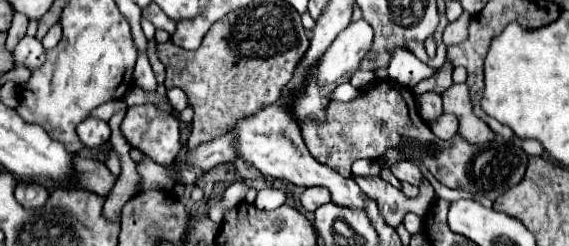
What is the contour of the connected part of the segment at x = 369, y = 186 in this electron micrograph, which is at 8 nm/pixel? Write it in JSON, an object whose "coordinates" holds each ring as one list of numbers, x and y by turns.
{"coordinates":[[353,177,353,179,357,181,357,185,365,195,377,201,383,219,391,227,397,227,407,211,420,217,425,216,435,198,434,189,428,181,423,181,419,186,418,197,409,198,405,197,399,189,395,189,391,183,383,181,381,177]]}

